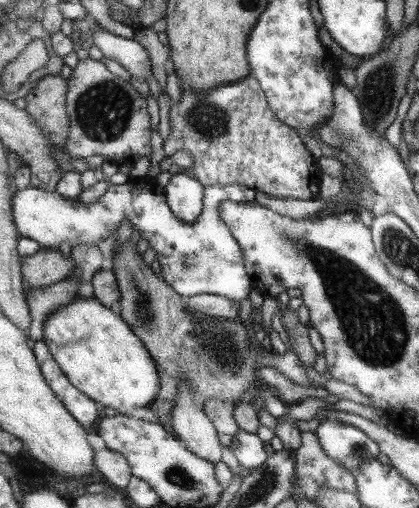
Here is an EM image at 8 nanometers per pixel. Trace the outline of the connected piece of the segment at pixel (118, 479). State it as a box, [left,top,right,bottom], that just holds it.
[95,449,132,491]

